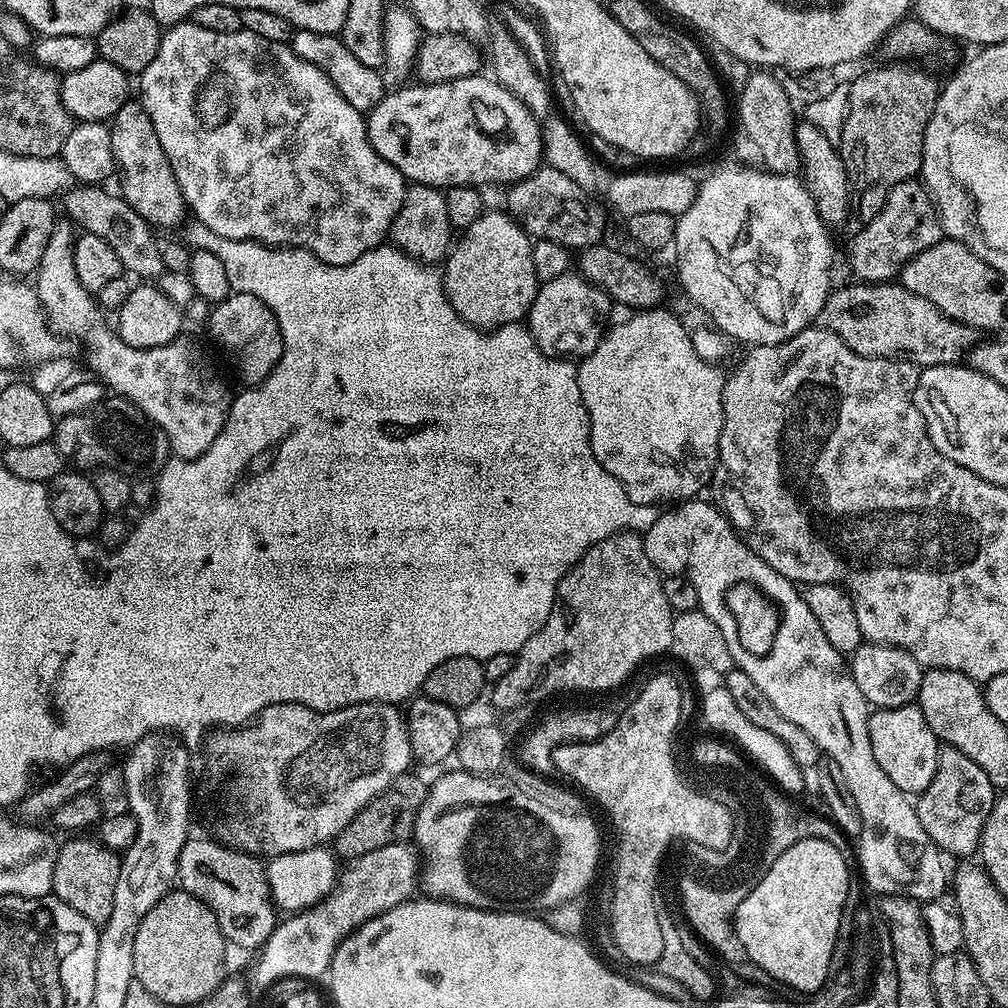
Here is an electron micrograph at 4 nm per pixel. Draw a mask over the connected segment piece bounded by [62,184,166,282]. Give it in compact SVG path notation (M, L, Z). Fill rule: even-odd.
M94 184L73 186L63 193L63 215L81 233L89 232L106 242L110 242L110 250L118 254L118 262L125 273L144 282L155 281L166 270L164 256L160 253L160 244L156 241L157 233L153 225L140 217L136 211L124 201L124 197L115 191L107 192L107 187Z

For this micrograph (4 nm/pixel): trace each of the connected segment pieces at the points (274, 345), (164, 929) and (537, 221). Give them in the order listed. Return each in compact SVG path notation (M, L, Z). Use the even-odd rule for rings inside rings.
M233 292L224 300L211 305L206 329L216 339L216 344L228 355L230 363L245 381L245 385L260 384L278 366L284 353L282 330L266 302L254 294Z
M168 890L156 905L142 917L140 925L134 934L132 947L132 961L134 970L132 975L135 983L141 984L154 998L158 998L164 1005L191 1004L196 1006L222 983L220 976L220 959L224 956L226 941L220 935L220 927L214 914L198 898L183 890Z
M541 166L525 180L519 180L517 184L511 185L507 192L508 215L519 222L520 227L536 240L558 242L569 250L583 250L605 239L604 231L608 228L609 216L605 205L600 205L588 193L591 191L585 185L566 178L562 170Z

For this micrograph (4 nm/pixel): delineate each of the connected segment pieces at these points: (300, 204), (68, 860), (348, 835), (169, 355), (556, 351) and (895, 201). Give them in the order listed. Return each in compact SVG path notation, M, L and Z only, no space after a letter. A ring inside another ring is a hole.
M181 22L171 25L161 35L158 54L154 54L154 62L150 62L150 66L146 66L146 70L139 73L138 80L140 80L138 99L144 105L146 114L150 114L150 122L154 122L154 134L158 134L158 142L162 142L162 150L166 150L166 158L174 170L174 178L178 180L178 186L184 195L184 203L190 209L191 215L199 220L201 224L210 226L210 230L214 230L214 234L222 234L222 238L230 238L231 240L256 240L259 244L269 246L291 245L293 248L304 248L307 252L313 252L322 263L330 266L342 266L354 262L354 258L362 258L362 254L366 254L372 248L381 247L385 243L386 237L392 229L394 218L402 206L402 198L406 187L404 175L394 166L390 166L390 162L386 162L386 158L382 158L382 154L378 154L378 150L374 150L374 146L370 146L365 113L354 110L354 106L350 106L350 102L346 102L346 98L342 98L342 94L338 94L338 88L334 86L334 82L330 82L330 78L326 78L326 74L322 74L322 70L318 70L318 66L298 58L287 43L270 42L270 38L262 38L258 34L250 34L243 30L231 32L230 34L218 34L215 30L202 30L202 26L191 22Z
M76 834L56 852L56 861L52 864L50 888L56 899L74 906L82 918L92 924L103 926L110 918L113 909L114 886L120 872L121 857L111 852L99 839L88 837L88 834Z
M411 771L403 772L390 782L372 799L365 808L355 809L356 817L345 823L344 829L336 835L334 852L341 861L351 862L362 854L370 854L370 850L378 850L378 846L390 846L404 842L412 836L416 814L424 802L426 786Z
M57 219L34 273L34 287L49 328L69 341L81 340L88 347L84 356L90 371L111 391L113 388L117 397L142 410L142 414L166 434L173 457L181 460L198 458L210 448L210 442L218 438L228 417L228 405L234 399L233 393L228 393L223 374L216 369L207 350L187 334L177 336L166 346L135 348L122 342L109 325L107 328L97 297L78 282L78 273L74 271L77 235L77 229L67 219Z
M575 271L562 278L543 281L526 317L526 327L538 350L553 358L583 358L597 348L607 325L614 302L607 293Z
M919 179L898 182L889 190L886 202L874 219L867 221L848 244L848 264L857 281L865 284L886 284L895 281L904 264L922 250L934 246L944 236L936 203Z

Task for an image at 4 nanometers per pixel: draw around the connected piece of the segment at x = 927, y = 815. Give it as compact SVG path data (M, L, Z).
M941 747L938 754L938 770L934 774L934 782L919 793L915 801L918 822L922 822L922 830L940 847L941 853L949 857L972 858L977 855L982 830L986 826L986 818L990 818L990 810L996 805L998 790L986 778L986 770L978 766L971 758L966 758L962 750Z

